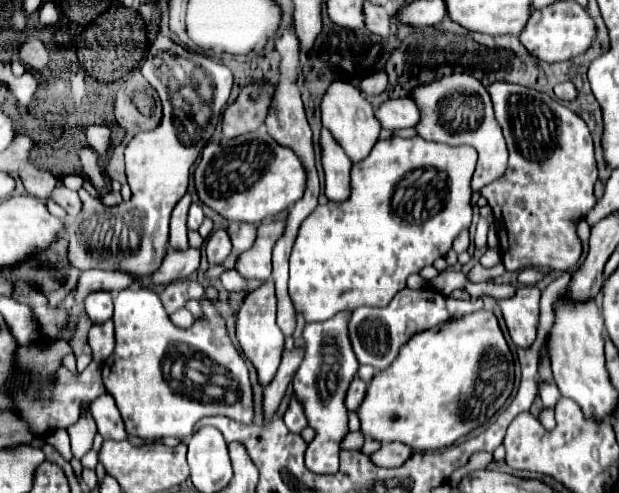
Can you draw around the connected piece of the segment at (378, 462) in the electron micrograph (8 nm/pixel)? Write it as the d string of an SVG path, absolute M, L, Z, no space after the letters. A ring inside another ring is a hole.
M383 444L369 458L375 466L395 468L395 466L401 466L409 456L411 456L411 448L405 448L405 444Z

